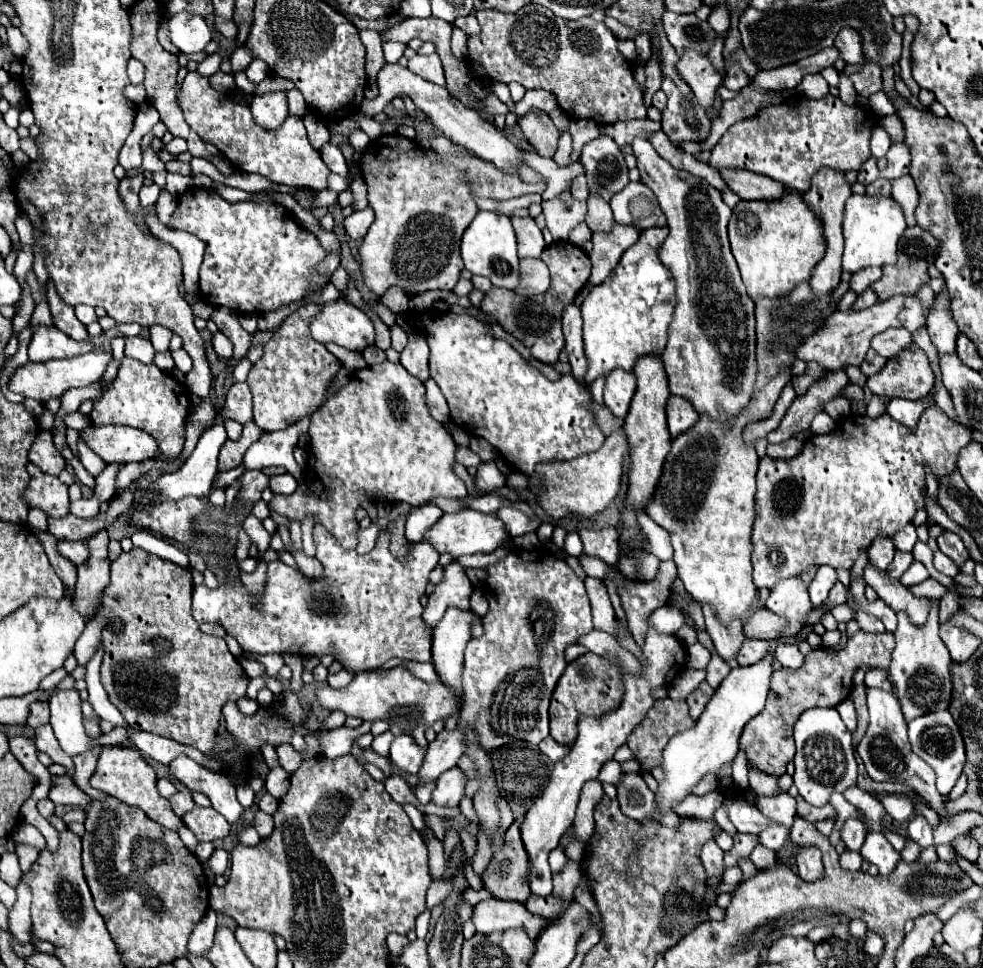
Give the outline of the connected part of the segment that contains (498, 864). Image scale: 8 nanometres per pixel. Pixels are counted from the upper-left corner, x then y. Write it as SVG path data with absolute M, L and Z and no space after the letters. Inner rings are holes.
M512 823L506 831L504 847L492 855L486 871L482 873L482 883L484 889L490 891L496 899L526 903L530 897L526 875L526 851L520 839L520 829L516 823Z

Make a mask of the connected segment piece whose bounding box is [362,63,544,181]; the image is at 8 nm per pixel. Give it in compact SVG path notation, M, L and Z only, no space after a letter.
M384 63L384 67L378 71L378 89L380 89L380 95L372 101L364 101L362 103L362 113L366 115L378 115L382 113L382 109L398 95L406 95L414 101L414 105L424 111L432 123L454 143L470 149L472 153L476 153L476 157L484 159L484 161L492 161L498 169L502 171L512 171L516 169L524 181L544 181L542 175L538 175L536 171L532 171L530 167L526 167L522 161L520 161L520 155L522 155L522 149L516 147L514 143L510 143L492 123L488 123L486 119L482 119L474 109L466 109L456 97L450 97L448 89L446 87L440 87L436 83L430 83L418 75L414 75L408 67L402 67L398 63Z

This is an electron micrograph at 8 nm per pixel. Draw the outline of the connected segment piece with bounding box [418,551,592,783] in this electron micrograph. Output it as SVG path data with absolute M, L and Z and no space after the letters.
M510 551L502 561L486 567L488 571L488 591L486 597L490 601L488 613L482 617L484 635L480 639L472 639L464 653L464 705L458 717L458 727L454 731L440 731L436 739L428 745L428 753L424 765L418 773L420 783L438 779L444 771L456 765L460 755L466 749L466 737L462 727L468 725L474 729L480 747L490 753L508 745L514 739L526 739L538 745L548 737L548 705L552 691L566 669L564 649L570 643L576 643L580 635L592 631L592 613L590 601L584 589L584 581L572 571L572 567L556 559L552 553L532 553L532 551Z

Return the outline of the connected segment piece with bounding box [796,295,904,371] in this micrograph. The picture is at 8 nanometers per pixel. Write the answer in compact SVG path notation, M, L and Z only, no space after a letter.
M894 295L886 301L878 301L868 309L848 309L848 311L836 311L814 335L810 335L802 345L796 349L796 357L802 361L816 361L820 367L828 371L846 369L848 365L860 365L866 357L870 339L890 327L902 327L898 321L898 313L904 309L904 297Z

